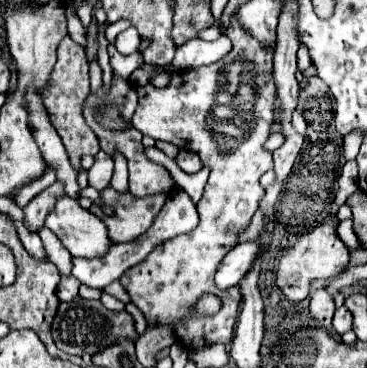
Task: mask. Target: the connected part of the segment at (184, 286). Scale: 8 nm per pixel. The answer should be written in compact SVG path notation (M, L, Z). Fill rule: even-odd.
M232 16L230 28L228 28L228 38L232 40L232 52L228 56L224 56L222 60L218 60L216 64L200 66L196 70L188 70L188 72L182 72L182 74L173 73L171 76L172 82L170 82L168 88L156 88L156 86L150 86L150 84L146 84L144 88L140 86L138 88L138 96L140 96L138 108L136 108L130 124L125 123L120 116L120 112L112 106L98 106L94 108L96 120L106 130L123 130L129 126L134 127L138 132L142 132L142 134L146 134L146 136L150 136L154 140L164 140L164 142L176 144L178 148L196 152L202 158L202 162L212 168L208 184L206 184L206 190L204 190L204 196L200 200L200 226L196 226L190 234L182 234L182 236L176 236L176 238L170 238L170 240L162 242L154 252L150 252L146 256L146 260L142 260L140 264L136 264L134 268L130 268L130 270L126 270L122 274L122 286L128 290L132 302L140 308L140 312L144 314L146 322L150 326L158 326L158 324L174 326L178 340L188 350L200 350L204 346L218 344L218 342L228 344L228 340L232 338L232 330L234 330L234 324L236 324L236 318L238 318L240 292L238 292L236 286L232 286L230 290L218 290L214 286L214 274L216 274L216 266L222 262L226 252L234 248L238 234L242 230L246 230L246 226L250 224L252 214L258 210L258 202L264 196L264 188L258 184L258 180L260 180L260 176L266 170L272 168L272 152L266 152L264 146L262 146L268 140L268 136L270 136L268 128L274 122L274 114L272 112L268 114L268 118L256 118L254 120L254 128L248 130L246 136L222 136L220 128L208 128L206 126L206 120L212 116L212 108L216 106L214 98L222 90L222 80L220 78L228 70L228 66L232 62L240 60L240 58L250 62L250 64L254 64L252 72L254 72L256 96L264 96L268 100L268 104L272 104L276 100L274 82L272 82L272 52L274 50L272 48L264 48L262 44L258 44L252 36L248 36L238 26L240 26L238 20ZM202 294L214 294L214 296L218 296L222 300L222 308L218 310L218 314L214 314L214 316L198 316L198 314L190 312L190 306L194 306Z

